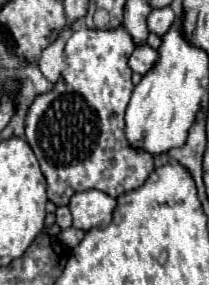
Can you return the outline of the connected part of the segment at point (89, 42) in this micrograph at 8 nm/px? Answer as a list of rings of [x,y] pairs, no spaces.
[[[85,27],[73,33],[65,45],[65,53],[63,53],[65,69],[59,81],[55,83],[53,91],[39,95],[29,109],[29,115],[25,121],[25,139],[33,149],[41,165],[41,171],[47,179],[47,199],[57,207],[69,205],[71,195],[85,189],[97,189],[97,191],[109,193],[111,197],[119,197],[121,193],[139,189],[147,181],[149,173],[153,171],[153,157],[147,151],[129,147],[125,139],[123,117],[129,105],[129,97],[133,93],[131,69],[127,65],[127,59],[133,53],[133,49],[135,49],[133,39],[125,31],[125,27],[111,29],[111,31]]]

